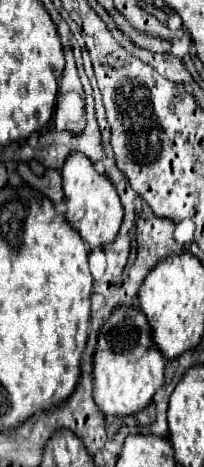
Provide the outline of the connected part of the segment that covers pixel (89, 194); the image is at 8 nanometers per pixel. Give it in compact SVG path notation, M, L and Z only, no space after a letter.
M73 152L67 158L65 166L61 168L61 176L63 176L63 192L67 204L65 218L71 224L71 228L79 232L79 236L91 246L91 250L111 244L117 238L123 222L123 206L119 202L115 186L109 182L107 176L101 176L93 168L91 160L81 152Z

